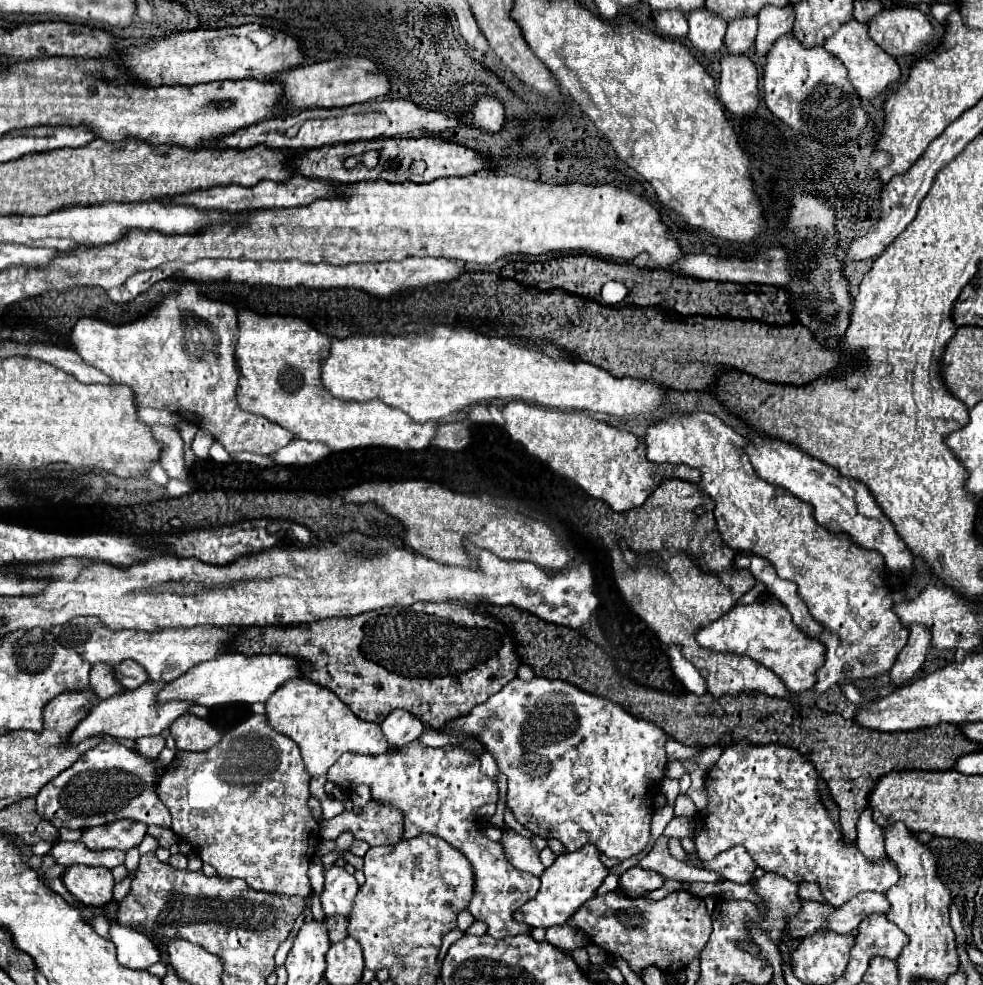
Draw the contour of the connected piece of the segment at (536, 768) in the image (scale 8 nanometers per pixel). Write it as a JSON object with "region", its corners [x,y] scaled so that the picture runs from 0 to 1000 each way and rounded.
{"region":[[[521,689],[494,714],[482,718],[478,726],[454,732],[448,740],[431,734],[431,742],[486,750],[517,791],[515,817],[521,821],[525,834],[553,852],[570,852],[576,864],[604,856],[616,870],[637,874],[653,866],[661,856],[665,809],[671,805],[680,775],[675,762],[680,746],[661,732],[641,728],[619,710],[596,704],[570,689]]]}

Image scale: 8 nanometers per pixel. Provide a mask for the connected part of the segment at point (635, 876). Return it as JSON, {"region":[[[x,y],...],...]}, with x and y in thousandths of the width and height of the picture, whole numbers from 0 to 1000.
{"region":[[[643,880],[637,886],[631,888],[631,898],[635,903],[635,907],[657,907],[657,905],[665,905],[671,903],[680,892],[667,884],[659,884],[653,880]]]}

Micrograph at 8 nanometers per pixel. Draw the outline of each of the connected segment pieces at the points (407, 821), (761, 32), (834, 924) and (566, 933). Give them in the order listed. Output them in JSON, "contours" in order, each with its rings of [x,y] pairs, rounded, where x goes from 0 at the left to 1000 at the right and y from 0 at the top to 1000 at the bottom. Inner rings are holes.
{"contours":[[[[425,750],[419,752],[417,756],[405,758],[403,764],[393,764],[393,766],[364,766],[364,764],[350,764],[344,775],[340,775],[334,781],[334,793],[338,793],[344,799],[364,799],[364,797],[374,797],[378,801],[378,811],[389,817],[397,817],[405,821],[411,827],[411,846],[407,854],[415,854],[423,848],[429,846],[442,846],[456,854],[460,860],[470,864],[476,874],[480,876],[482,882],[482,907],[476,917],[476,925],[482,929],[482,933],[492,935],[496,939],[496,949],[503,953],[507,951],[519,951],[519,949],[529,949],[529,947],[539,947],[539,941],[533,937],[527,937],[521,927],[529,923],[537,913],[541,913],[549,901],[549,892],[541,886],[527,884],[515,870],[511,856],[496,852],[486,840],[484,840],[484,825],[486,819],[494,815],[505,815],[507,813],[507,799],[498,789],[494,789],[488,783],[488,773],[478,766],[476,762],[468,758],[433,758]]],[[[806,5],[800,9],[793,7],[777,7],[771,13],[771,36],[769,36],[769,56],[773,60],[779,58],[779,54],[785,50],[789,40],[806,31],[808,23],[808,9]]],[[[877,907],[865,913],[861,919],[848,925],[842,933],[842,943],[850,947],[867,947],[875,935],[883,929],[895,927],[901,929],[905,925],[905,915],[899,907]]],[[[580,937],[557,941],[555,943],[555,955],[568,963],[578,963],[578,965],[598,957],[596,949],[592,949],[592,945],[588,945],[588,941],[580,939]]]]}

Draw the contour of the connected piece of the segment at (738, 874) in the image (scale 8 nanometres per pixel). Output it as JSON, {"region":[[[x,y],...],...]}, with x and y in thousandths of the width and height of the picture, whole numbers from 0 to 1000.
{"region":[[[745,860],[741,864],[734,864],[722,874],[716,874],[706,866],[698,866],[696,876],[708,878],[720,884],[728,884],[732,890],[747,896],[761,896],[769,882],[769,876],[763,872],[763,868],[759,868],[757,860]]]}

